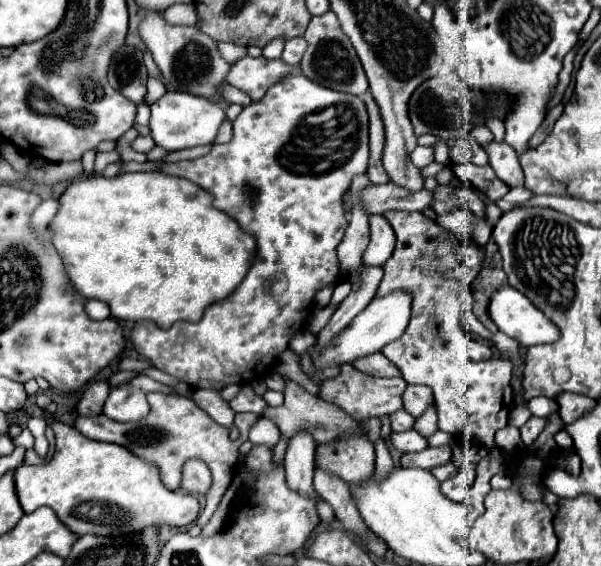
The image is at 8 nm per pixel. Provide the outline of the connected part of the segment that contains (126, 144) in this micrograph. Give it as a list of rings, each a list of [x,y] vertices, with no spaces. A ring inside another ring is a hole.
[[[130,128],[122,138],[120,138],[120,158],[122,162],[135,161],[143,163],[147,161],[146,154],[140,154],[132,150],[132,140],[138,136],[136,128]]]

